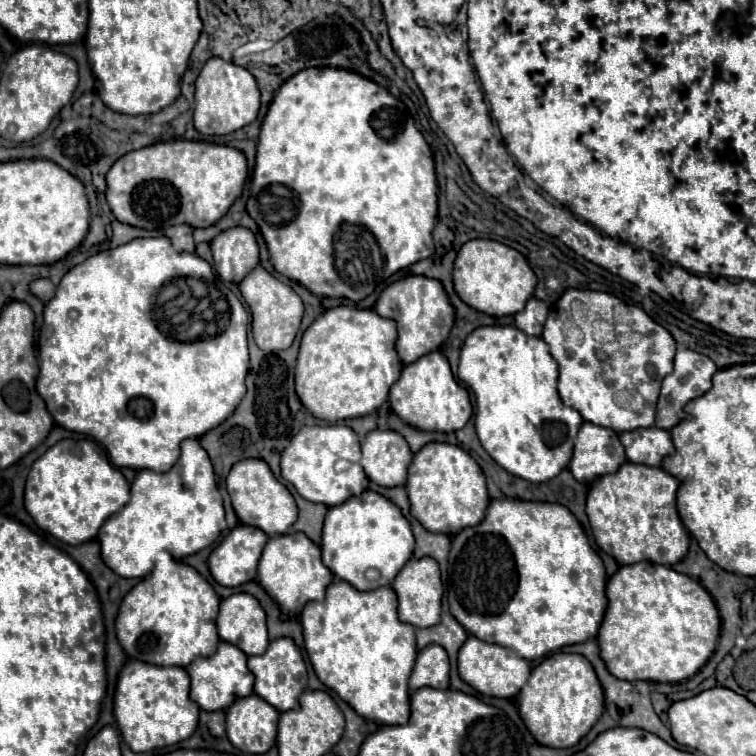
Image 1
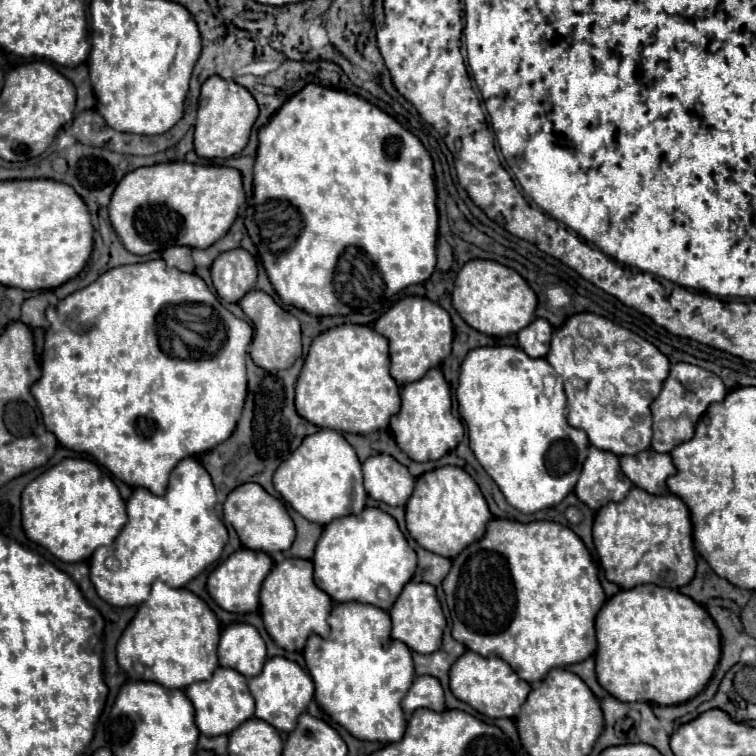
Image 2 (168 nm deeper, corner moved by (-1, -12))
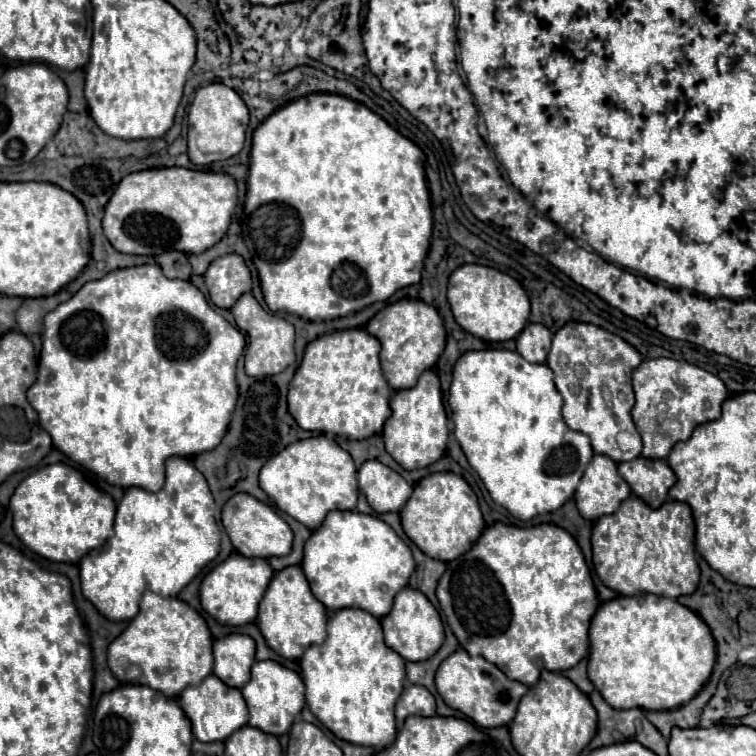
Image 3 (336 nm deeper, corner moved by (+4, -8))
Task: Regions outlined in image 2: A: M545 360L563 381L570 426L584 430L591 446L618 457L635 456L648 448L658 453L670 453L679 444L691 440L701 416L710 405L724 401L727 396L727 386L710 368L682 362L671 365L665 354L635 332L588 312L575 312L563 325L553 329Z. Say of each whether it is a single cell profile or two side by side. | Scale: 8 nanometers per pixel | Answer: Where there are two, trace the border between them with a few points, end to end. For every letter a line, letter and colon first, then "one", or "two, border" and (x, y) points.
A: two, border (671, 365), (663, 380), (661, 390), (649, 404), (652, 421), (650, 447)

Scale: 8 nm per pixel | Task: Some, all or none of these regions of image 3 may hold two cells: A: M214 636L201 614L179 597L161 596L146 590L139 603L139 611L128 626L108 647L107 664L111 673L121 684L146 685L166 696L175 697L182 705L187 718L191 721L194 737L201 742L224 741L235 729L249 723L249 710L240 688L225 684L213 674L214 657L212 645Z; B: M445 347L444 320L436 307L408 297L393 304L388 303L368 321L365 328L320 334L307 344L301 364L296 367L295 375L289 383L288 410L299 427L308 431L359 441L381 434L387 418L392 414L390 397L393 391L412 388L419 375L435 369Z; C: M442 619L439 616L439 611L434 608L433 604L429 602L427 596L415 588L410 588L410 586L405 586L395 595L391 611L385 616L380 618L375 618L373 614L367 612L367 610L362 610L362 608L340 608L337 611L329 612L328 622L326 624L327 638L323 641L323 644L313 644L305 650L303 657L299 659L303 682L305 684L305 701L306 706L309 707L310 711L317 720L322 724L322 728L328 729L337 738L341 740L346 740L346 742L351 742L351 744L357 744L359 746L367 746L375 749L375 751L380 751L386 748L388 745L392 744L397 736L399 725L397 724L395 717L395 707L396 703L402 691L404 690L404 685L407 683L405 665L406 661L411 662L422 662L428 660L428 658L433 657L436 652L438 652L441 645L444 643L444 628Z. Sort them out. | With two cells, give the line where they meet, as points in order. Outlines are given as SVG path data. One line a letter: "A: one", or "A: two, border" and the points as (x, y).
A: two, border (211, 673), (198, 683), (185, 687), (176, 698)
B: two, border (364, 328), (380, 344), (380, 368), (388, 385), (393, 390)
C: two, border (380, 619), (383, 641), (405, 661)

